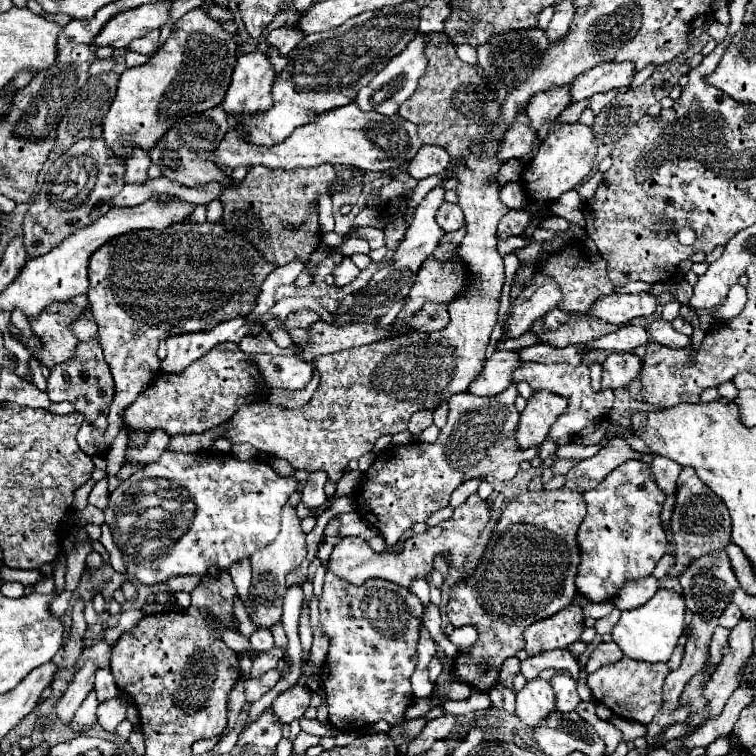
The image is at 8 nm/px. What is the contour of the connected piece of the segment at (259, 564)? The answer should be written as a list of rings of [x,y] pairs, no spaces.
[[[285,505],[283,511],[281,511],[281,531],[279,531],[277,539],[271,545],[267,545],[265,549],[253,553],[253,557],[251,557],[253,583],[251,583],[251,589],[249,589],[249,597],[255,599],[255,603],[249,603],[247,605],[247,611],[249,611],[251,621],[259,629],[271,627],[273,623],[281,621],[281,605],[283,605],[283,597],[285,597],[285,589],[287,589],[285,577],[287,577],[289,571],[297,569],[297,565],[301,565],[301,561],[307,555],[305,533],[301,531],[301,525],[299,523],[301,521],[295,515],[295,507]]]

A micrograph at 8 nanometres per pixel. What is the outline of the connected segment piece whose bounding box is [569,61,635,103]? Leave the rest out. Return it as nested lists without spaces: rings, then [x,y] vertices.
[[[601,63],[593,69],[589,69],[589,73],[581,73],[581,77],[577,77],[571,87],[569,87],[569,97],[571,101],[583,101],[589,99],[595,93],[605,93],[609,89],[619,89],[631,83],[635,75],[635,69],[631,63]]]

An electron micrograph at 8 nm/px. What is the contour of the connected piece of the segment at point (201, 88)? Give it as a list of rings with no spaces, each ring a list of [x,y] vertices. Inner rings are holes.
[[[193,9],[185,13],[179,19],[179,29],[175,27],[171,29],[169,39],[161,45],[157,55],[153,55],[141,66],[123,71],[117,87],[117,97],[103,119],[103,139],[107,143],[107,149],[113,153],[113,157],[129,159],[127,153],[131,153],[137,147],[143,151],[151,151],[153,145],[169,131],[169,127],[175,121],[179,121],[185,115],[217,107],[229,87],[231,73],[235,67],[235,57],[237,57],[237,45],[233,45],[231,35],[225,33],[217,21],[213,21],[203,9]]]

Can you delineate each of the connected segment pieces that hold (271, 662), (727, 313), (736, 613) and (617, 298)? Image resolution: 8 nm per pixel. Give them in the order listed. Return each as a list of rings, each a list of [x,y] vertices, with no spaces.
[[[277,647],[261,653],[257,659],[253,659],[253,667],[251,667],[251,675],[249,675],[249,677],[251,677],[251,679],[261,677],[265,671],[277,667],[277,663],[279,663],[281,657],[283,657],[283,649],[277,649]]]
[[[739,283],[733,285],[733,287],[729,289],[729,295],[727,295],[725,303],[717,309],[717,317],[719,317],[719,319],[731,319],[731,317],[739,315],[739,313],[743,311],[743,307],[745,307],[745,301],[747,301],[747,291],[745,291],[745,287],[739,285]]]
[[[731,603],[719,617],[719,625],[721,627],[727,627],[727,629],[733,629],[739,621],[743,619],[743,613],[739,611],[739,607],[735,603]]]
[[[611,293],[611,295],[599,297],[597,303],[593,303],[585,315],[607,321],[607,323],[625,325],[635,317],[653,315],[655,307],[657,307],[657,301],[651,293],[637,293],[637,295]]]

